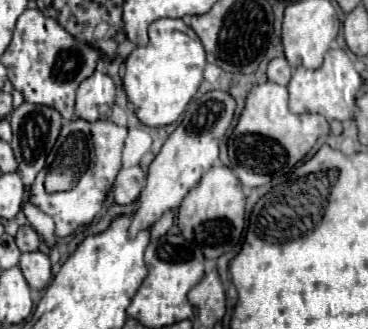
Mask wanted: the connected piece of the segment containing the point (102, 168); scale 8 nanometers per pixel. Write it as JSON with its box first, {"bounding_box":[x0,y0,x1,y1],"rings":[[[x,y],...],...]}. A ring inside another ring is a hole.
{"bounding_box":[29,118,127,238],"rings":[[[77,118],[77,120],[63,124],[61,140],[59,140],[59,154],[55,156],[55,162],[59,158],[63,158],[63,160],[75,158],[75,150],[77,150],[79,152],[77,162],[85,164],[81,178],[75,188],[71,188],[67,192],[57,192],[57,194],[47,194],[45,188],[39,186],[39,180],[37,180],[37,184],[31,186],[31,194],[29,194],[31,204],[35,204],[41,212],[49,214],[55,220],[55,236],[59,236],[59,238],[69,236],[73,230],[89,224],[101,212],[103,202],[115,182],[115,176],[121,170],[121,150],[123,150],[125,136],[127,136],[127,128],[119,126],[111,120],[87,122],[87,120]]]}

